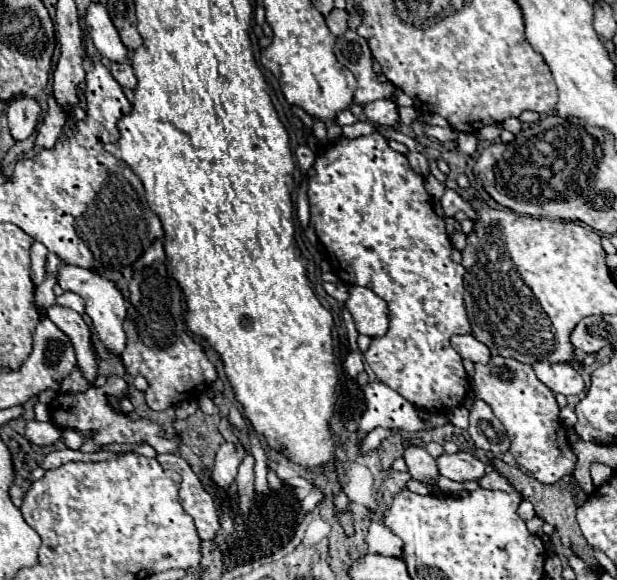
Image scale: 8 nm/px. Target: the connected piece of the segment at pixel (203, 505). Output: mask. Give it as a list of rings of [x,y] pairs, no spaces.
[[[159,454],[157,460],[163,468],[175,470],[181,474],[181,490],[179,490],[179,502],[185,508],[187,514],[193,516],[197,534],[201,540],[213,540],[219,530],[219,514],[217,508],[213,508],[211,494],[203,488],[197,474],[191,470],[191,466],[177,454]]]

